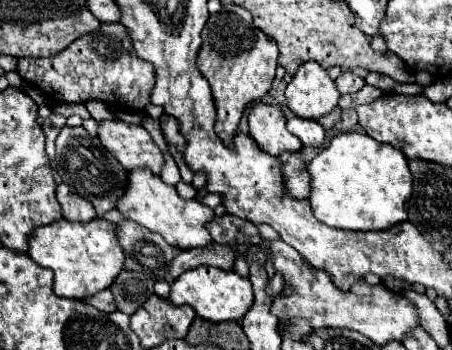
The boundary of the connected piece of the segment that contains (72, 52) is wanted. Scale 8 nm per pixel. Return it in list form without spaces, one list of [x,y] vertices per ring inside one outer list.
[[[101,23],[101,29],[81,35],[53,57],[23,57],[17,61],[17,71],[23,81],[63,103],[87,103],[99,99],[111,107],[129,107],[143,113],[151,107],[149,93],[155,83],[155,69],[151,63],[139,61],[129,33],[121,23]]]

